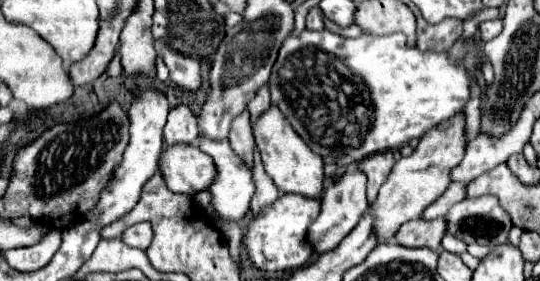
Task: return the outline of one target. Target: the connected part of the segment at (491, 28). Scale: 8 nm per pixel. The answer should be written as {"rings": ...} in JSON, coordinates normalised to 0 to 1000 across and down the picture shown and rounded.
{"rings":[[[913,68],[913,75],[898,75],[887,89],[887,117],[891,117],[891,139],[906,146],[913,139],[917,125],[928,117],[928,68]]]}

